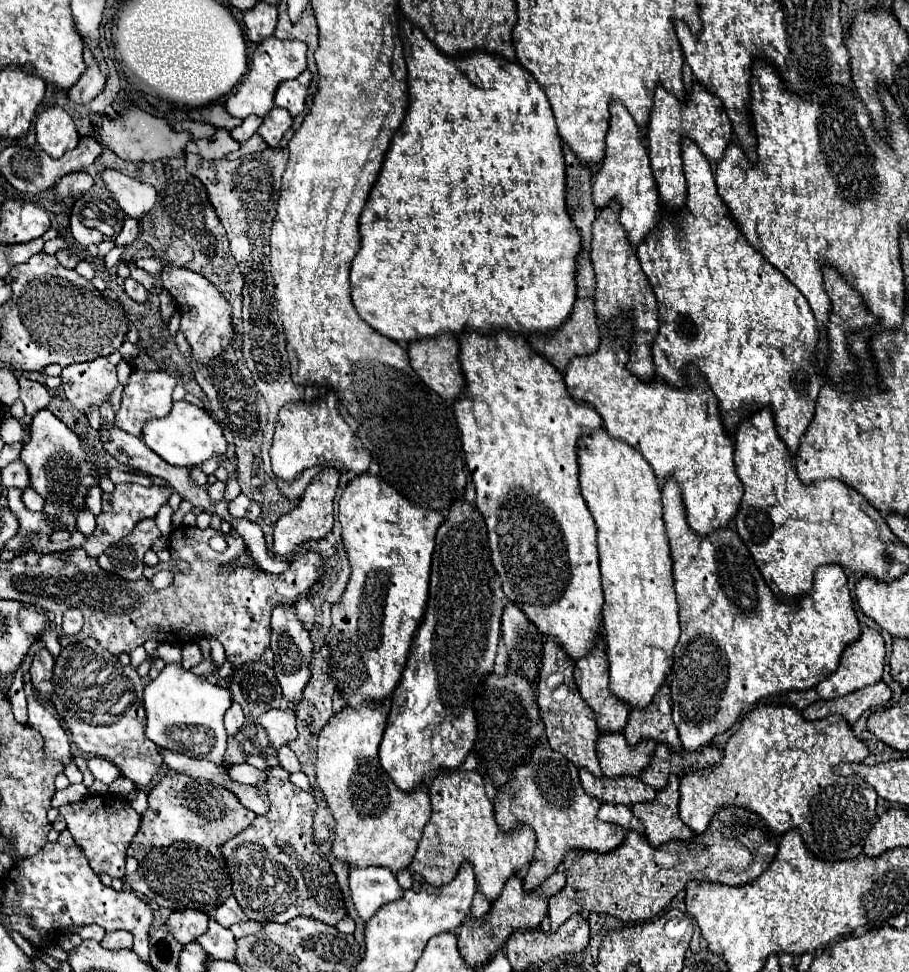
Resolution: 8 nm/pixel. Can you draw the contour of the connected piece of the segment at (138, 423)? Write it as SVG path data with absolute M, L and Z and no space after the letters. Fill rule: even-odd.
M135 369L129 377L129 383L123 389L121 407L115 415L115 425L135 437L141 437L141 429L147 419L163 417L171 411L171 403L173 403L171 393L175 387L177 387L177 379L165 371L139 371L139 369Z

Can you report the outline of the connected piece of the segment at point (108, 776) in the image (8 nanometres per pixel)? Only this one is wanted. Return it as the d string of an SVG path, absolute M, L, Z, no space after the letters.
M91 757L91 759L87 759L87 767L89 767L89 771L93 773L95 779L99 779L99 781L103 781L107 785L119 775L117 765L111 763L111 761L107 761L107 759L103 759L103 757Z

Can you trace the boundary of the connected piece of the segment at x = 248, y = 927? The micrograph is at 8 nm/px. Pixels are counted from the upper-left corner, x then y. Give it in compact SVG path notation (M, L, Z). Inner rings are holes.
M241 921L241 923L235 923L229 927L233 931L233 935L239 939L243 935L251 935L251 933L257 933L261 929L261 923L253 923L253 921Z

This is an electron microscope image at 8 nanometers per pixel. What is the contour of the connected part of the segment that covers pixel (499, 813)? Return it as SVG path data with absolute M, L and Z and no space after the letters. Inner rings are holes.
M543 735L539 747L533 749L527 763L515 771L515 781L505 785L495 801L495 817L501 831L507 833L519 825L529 825L537 835L535 859L523 879L525 893L535 891L549 875L553 875L569 851L583 849L593 853L611 853L623 843L625 831L617 825L605 825L599 821L599 807L601 803L583 791L579 769L561 753L555 753Z

